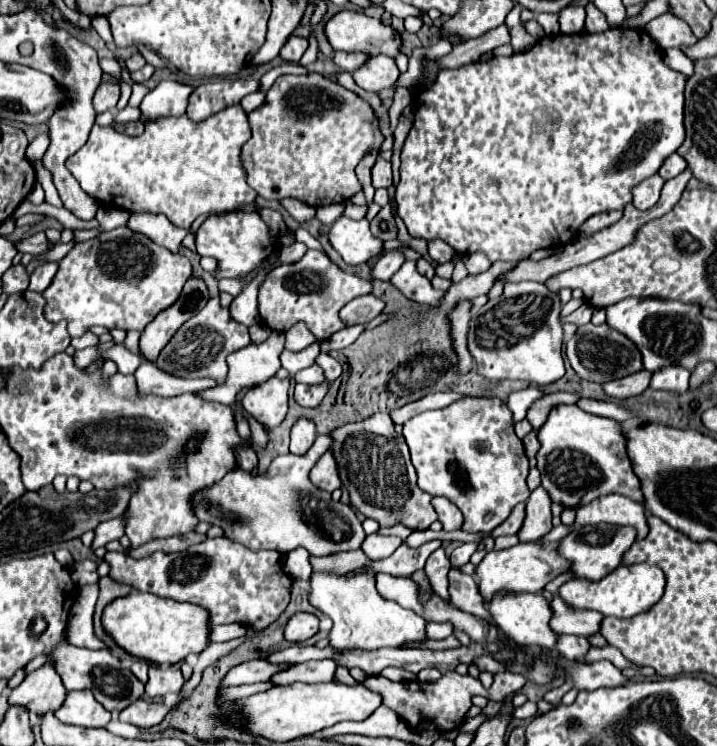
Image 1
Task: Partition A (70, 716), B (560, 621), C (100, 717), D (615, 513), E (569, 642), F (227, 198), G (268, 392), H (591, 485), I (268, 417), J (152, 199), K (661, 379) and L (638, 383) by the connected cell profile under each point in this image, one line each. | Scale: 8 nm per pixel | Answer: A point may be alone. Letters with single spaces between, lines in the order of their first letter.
A C
B
D
E
F J
G I
H
K
L

